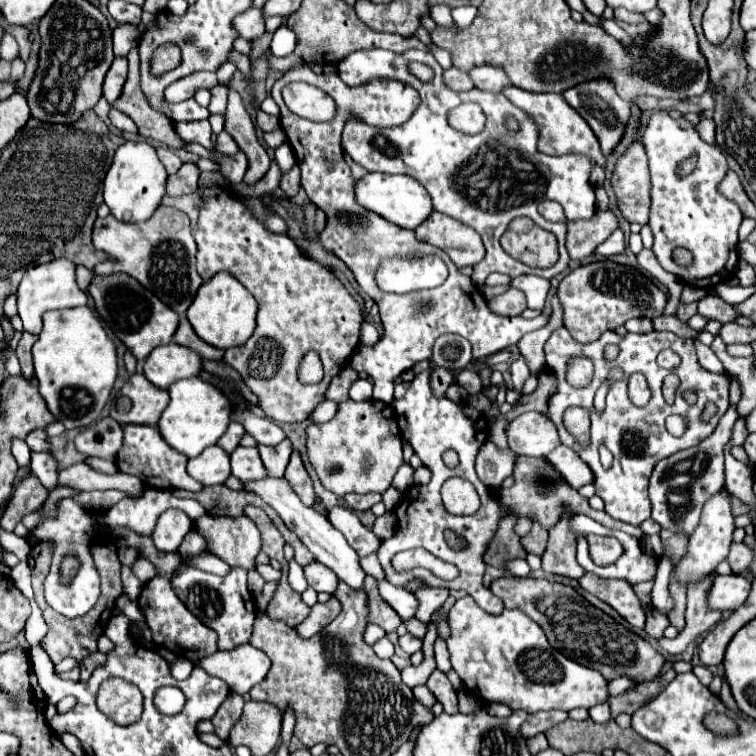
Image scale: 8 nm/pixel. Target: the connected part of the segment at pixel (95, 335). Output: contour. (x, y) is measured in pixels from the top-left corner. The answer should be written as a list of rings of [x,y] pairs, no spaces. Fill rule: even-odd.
[[[89,306],[49,310],[43,316],[43,330],[33,344],[33,364],[49,412],[67,430],[87,428],[101,418],[117,378],[117,350]]]

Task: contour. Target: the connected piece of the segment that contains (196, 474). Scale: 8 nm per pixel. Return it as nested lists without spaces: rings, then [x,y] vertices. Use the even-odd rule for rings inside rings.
[[[209,446],[199,456],[189,458],[187,472],[203,486],[223,484],[231,476],[229,454],[219,446]]]

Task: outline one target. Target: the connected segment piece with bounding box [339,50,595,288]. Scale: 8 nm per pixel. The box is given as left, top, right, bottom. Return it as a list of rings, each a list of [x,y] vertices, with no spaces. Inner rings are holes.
[[[357,50],[351,52],[343,62],[339,62],[339,76],[343,82],[351,82],[351,86],[363,86],[377,80],[397,80],[397,82],[409,82],[421,98],[421,104],[413,112],[413,116],[393,128],[377,128],[371,124],[365,124],[363,120],[349,120],[343,130],[343,150],[365,170],[369,172],[385,172],[385,174],[409,174],[415,180],[419,180],[427,192],[433,198],[433,208],[437,212],[443,212],[459,222],[465,222],[467,226],[475,228],[483,244],[487,248],[487,256],[473,266],[471,280],[481,288],[485,278],[491,272],[503,272],[509,276],[521,276],[521,274],[535,274],[541,278],[551,280],[553,276],[561,274],[567,264],[569,256],[565,250],[565,234],[567,224],[565,222],[549,222],[539,212],[537,206],[541,200],[555,200],[563,206],[567,220],[579,220],[589,218],[595,214],[595,192],[589,182],[589,174],[593,170],[593,160],[583,154],[565,154],[565,156],[547,156],[547,162],[551,162],[551,168],[543,162],[543,154],[537,150],[539,130],[535,120],[511,104],[503,94],[487,92],[487,90],[469,90],[469,92],[455,92],[443,82],[443,68],[433,58],[431,52],[413,50],[405,52],[405,56],[395,56],[395,52],[385,50]],[[411,62],[423,62],[433,68],[435,78],[433,84],[423,84],[415,76],[409,74],[407,66]],[[463,102],[475,102],[481,106],[485,114],[485,128],[483,132],[469,136],[463,132],[457,132],[449,126],[447,114],[451,108],[463,104]],[[503,112],[519,114],[523,128],[519,132],[509,132],[503,126]],[[505,216],[529,216],[531,220],[537,220],[541,228],[547,228],[549,232],[555,232],[559,242],[559,260],[551,268],[529,268],[523,262],[515,262],[511,256],[505,254],[505,250],[499,244],[499,236],[505,232]]]

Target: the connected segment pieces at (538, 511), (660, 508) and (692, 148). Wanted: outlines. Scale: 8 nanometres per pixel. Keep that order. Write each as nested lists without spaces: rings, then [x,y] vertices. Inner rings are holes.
[[[519,456],[519,458],[517,458],[517,464],[515,464],[513,478],[515,478],[515,484],[513,484],[511,488],[503,488],[503,490],[499,492],[499,496],[501,496],[501,502],[507,504],[517,516],[535,516],[545,528],[551,528],[551,526],[559,520],[559,516],[561,516],[561,508],[569,506],[573,512],[591,516],[593,520],[601,522],[605,528],[623,530],[623,532],[627,532],[627,534],[631,534],[631,536],[635,536],[635,538],[643,538],[641,528],[631,526],[631,524],[627,524],[627,522],[621,522],[621,520],[615,520],[615,518],[611,518],[605,510],[595,512],[595,510],[589,506],[589,500],[583,498],[575,488],[571,488],[571,486],[561,478],[561,474],[559,474],[545,458]]]
[[[731,406],[725,416],[719,420],[717,430],[705,438],[701,444],[681,450],[669,458],[663,458],[653,474],[651,474],[651,482],[649,482],[649,496],[651,496],[651,504],[653,504],[653,514],[651,518],[661,524],[661,528],[669,528],[673,532],[683,532],[685,536],[691,536],[693,530],[699,524],[699,516],[701,516],[701,508],[705,504],[705,500],[709,500],[709,496],[713,496],[717,490],[723,488],[725,484],[725,472],[723,472],[723,448],[731,438],[731,430],[735,420],[739,418],[737,414],[737,406]],[[683,460],[703,460],[705,468],[699,474],[693,472],[679,472],[675,466]]]
[[[667,112],[653,114],[647,128],[645,128],[645,134],[643,136],[637,134],[637,140],[641,140],[641,144],[645,146],[647,156],[649,156],[649,170],[651,170],[651,182],[653,182],[649,224],[651,224],[651,230],[653,230],[653,252],[655,252],[659,264],[667,272],[681,278],[685,284],[693,284],[697,288],[713,288],[721,280],[725,282],[727,278],[731,278],[731,274],[735,270],[735,264],[739,260],[735,246],[737,246],[737,232],[739,232],[739,226],[741,226],[739,220],[743,220],[743,216],[741,216],[739,206],[735,202],[727,200],[719,192],[719,182],[725,178],[725,174],[729,170],[727,160],[721,154],[719,146],[711,146],[705,140],[701,140],[699,132],[695,130],[695,124],[691,124],[689,120],[671,118]],[[693,154],[697,156],[697,164],[695,164],[693,172],[689,176],[677,176],[677,166],[683,160],[691,158]],[[675,248],[689,250],[693,254],[693,262],[689,266],[679,266],[673,260],[673,250]]]

